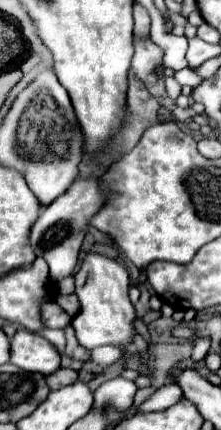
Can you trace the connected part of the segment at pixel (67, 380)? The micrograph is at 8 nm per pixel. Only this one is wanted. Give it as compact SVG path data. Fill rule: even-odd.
M59 369L47 377L47 387L49 389L59 389L63 385L71 385L77 381L77 371L75 369Z

